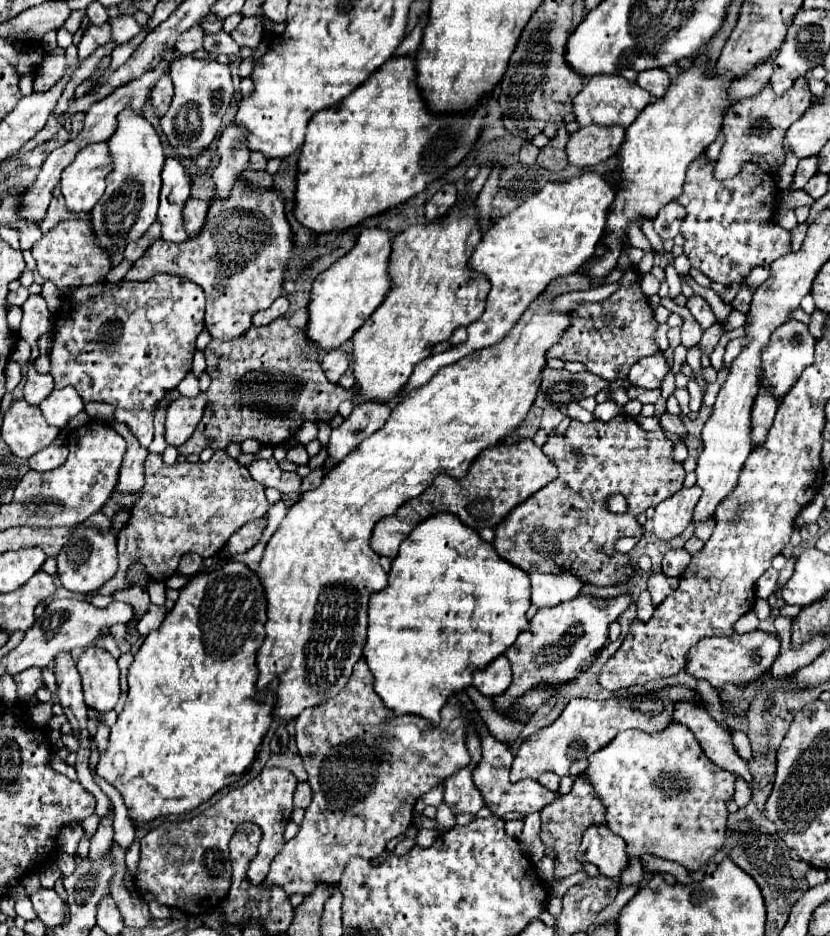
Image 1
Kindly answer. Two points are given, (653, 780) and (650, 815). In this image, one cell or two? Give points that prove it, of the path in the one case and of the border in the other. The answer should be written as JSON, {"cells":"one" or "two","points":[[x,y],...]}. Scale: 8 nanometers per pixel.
{"cells":"one","points":[[652,811]]}

